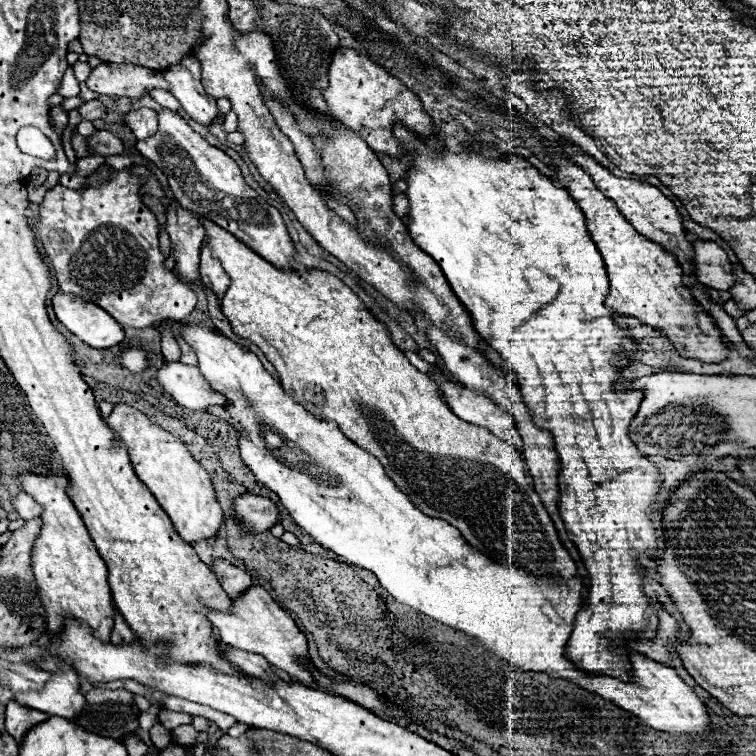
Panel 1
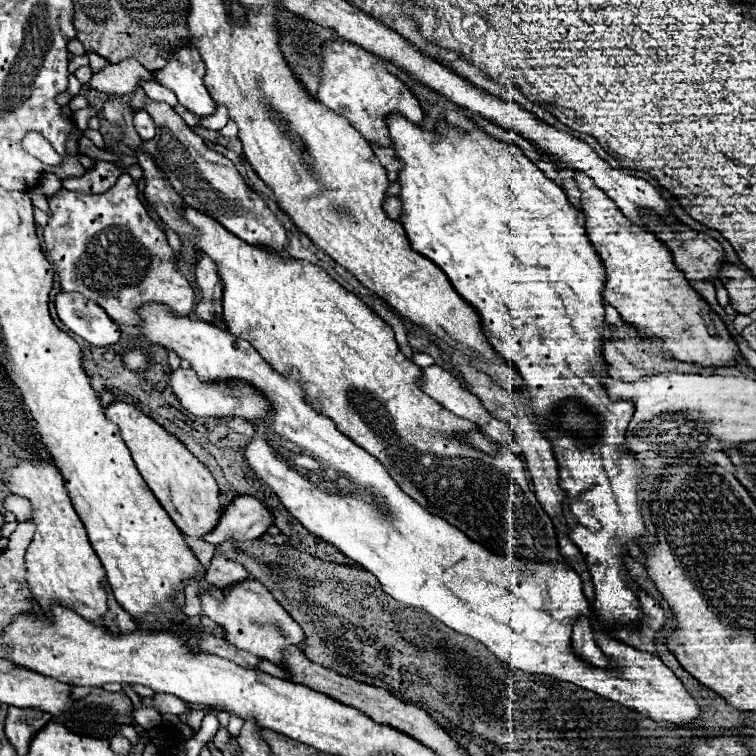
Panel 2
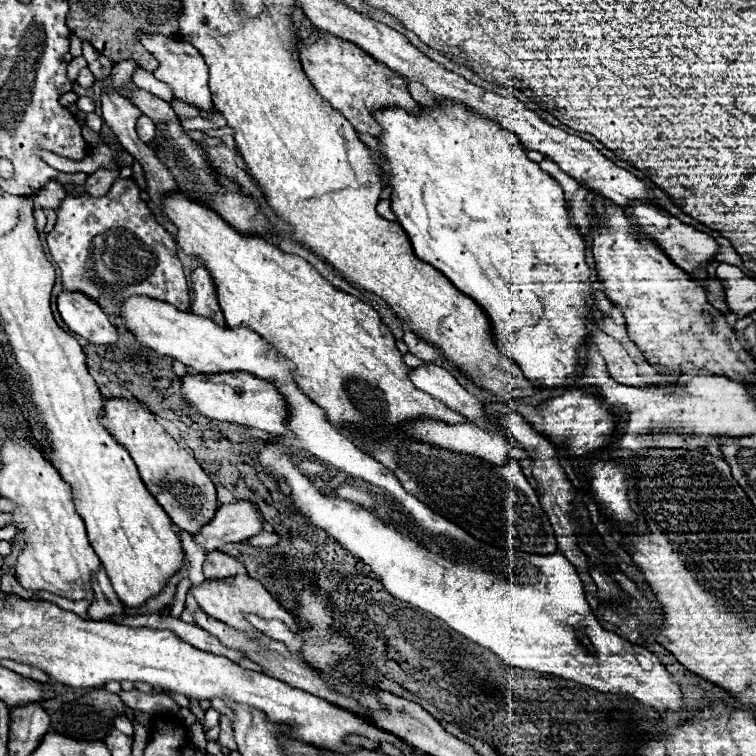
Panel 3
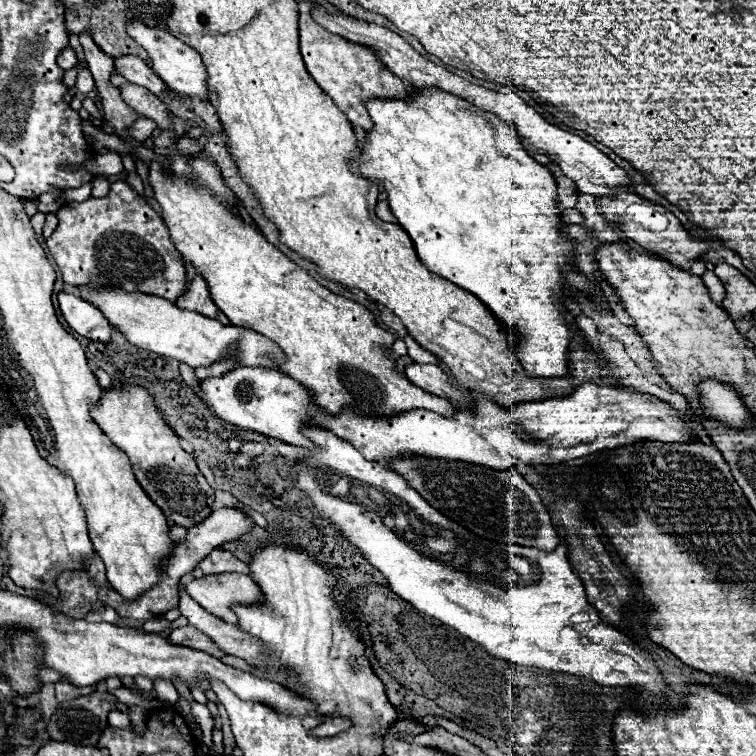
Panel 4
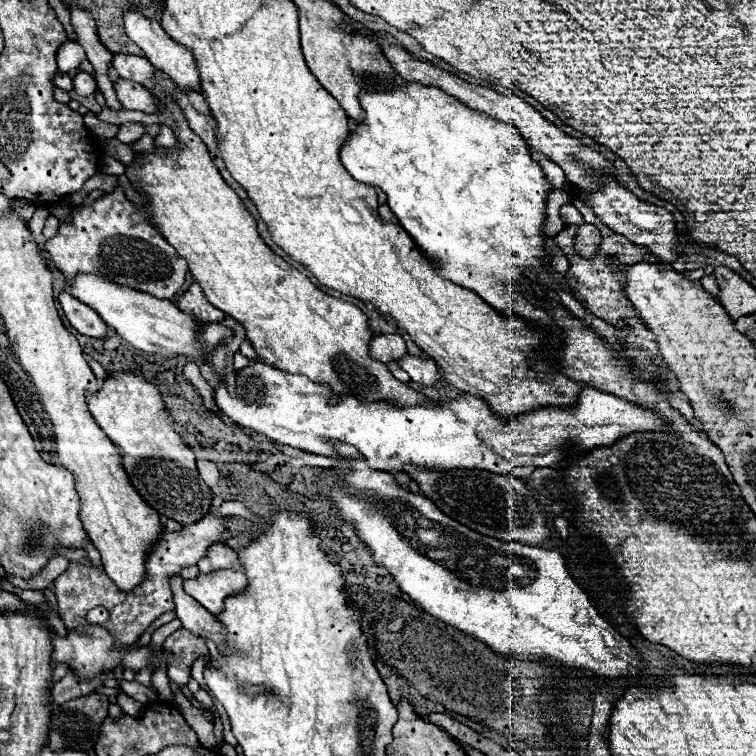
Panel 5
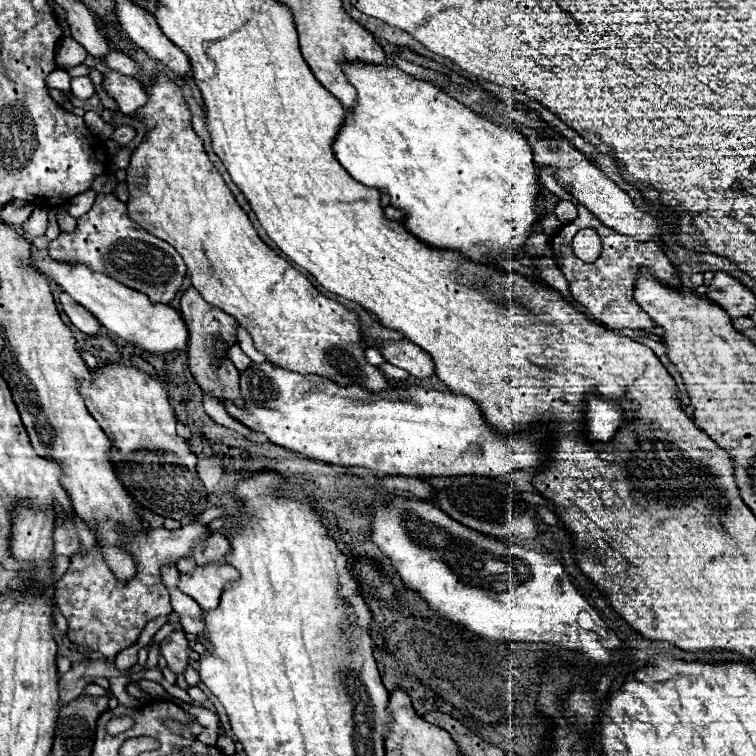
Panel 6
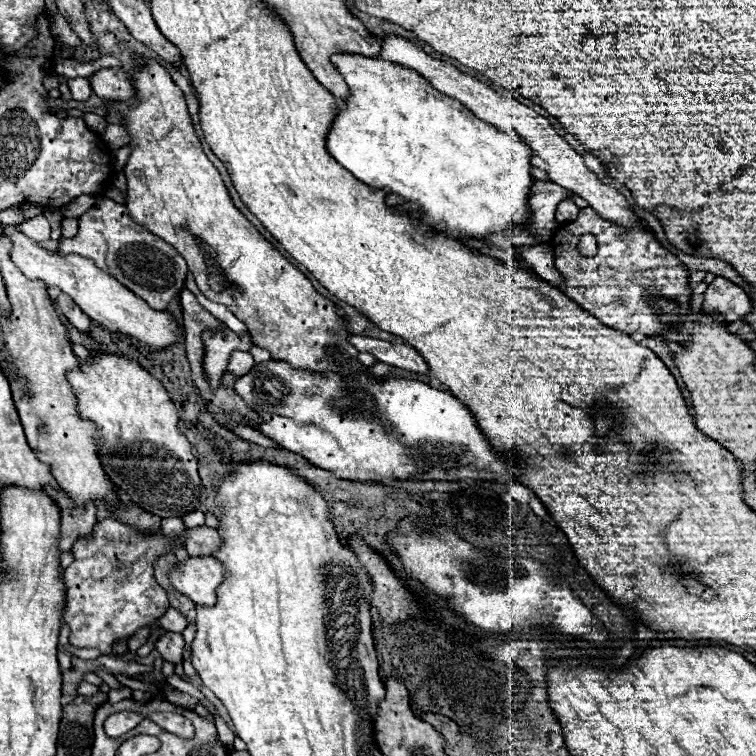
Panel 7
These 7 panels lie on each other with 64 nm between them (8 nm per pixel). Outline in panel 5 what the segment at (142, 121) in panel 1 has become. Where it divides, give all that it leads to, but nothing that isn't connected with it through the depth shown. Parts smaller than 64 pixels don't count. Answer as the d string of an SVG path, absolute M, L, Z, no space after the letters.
M126 122L126 124L120 126L116 138L118 138L120 142L124 142L124 144L132 144L132 142L140 140L142 134L144 134L144 128L142 128L140 122Z

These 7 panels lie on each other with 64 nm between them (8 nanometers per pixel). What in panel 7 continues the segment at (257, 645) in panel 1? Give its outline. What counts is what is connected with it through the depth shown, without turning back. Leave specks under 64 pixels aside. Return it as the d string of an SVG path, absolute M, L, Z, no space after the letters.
M188 556L188 560L178 562L176 570L170 570L170 584L184 596L188 596L192 602L202 604L202 606L214 606L216 604L216 586L224 580L224 570L220 566L220 562L216 562L214 558L192 558Z

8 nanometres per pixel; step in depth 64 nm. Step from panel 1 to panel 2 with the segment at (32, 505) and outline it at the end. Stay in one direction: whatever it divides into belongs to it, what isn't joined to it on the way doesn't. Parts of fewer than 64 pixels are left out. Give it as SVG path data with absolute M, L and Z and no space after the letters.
M6 496L6 498L4 498L4 508L10 510L10 512L14 512L16 518L18 518L18 522L28 520L30 510L32 510L30 502L24 500L24 498L20 498L20 496Z

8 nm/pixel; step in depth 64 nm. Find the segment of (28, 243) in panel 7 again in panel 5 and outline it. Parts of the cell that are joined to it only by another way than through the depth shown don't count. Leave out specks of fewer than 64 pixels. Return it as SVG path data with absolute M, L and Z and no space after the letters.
M78 274L74 280L64 280L64 284L70 288L70 294L76 300L96 310L100 318L110 326L110 330L144 352L186 356L188 360L200 362L206 352L212 352L224 338L232 334L232 330L218 324L210 324L200 332L196 320L190 314L178 310L170 300L158 300L150 294L140 294L138 290L108 282L106 278L100 278L96 274Z

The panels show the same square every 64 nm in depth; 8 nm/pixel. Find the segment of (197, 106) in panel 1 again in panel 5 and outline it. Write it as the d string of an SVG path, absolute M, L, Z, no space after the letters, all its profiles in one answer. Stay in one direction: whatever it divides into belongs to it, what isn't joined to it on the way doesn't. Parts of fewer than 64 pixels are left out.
M124 12L124 28L128 38L132 38L146 54L146 58L160 70L164 70L166 74L170 74L170 78L176 82L176 86L180 90L200 90L200 76L198 76L198 68L194 62L194 56L190 50L186 50L184 46L176 44L160 26L160 22L152 22L152 18L144 18L142 14Z

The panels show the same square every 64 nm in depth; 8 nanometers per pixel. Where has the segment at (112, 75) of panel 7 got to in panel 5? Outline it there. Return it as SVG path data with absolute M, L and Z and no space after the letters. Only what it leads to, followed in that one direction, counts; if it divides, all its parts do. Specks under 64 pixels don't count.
M118 78L114 82L114 90L124 110L142 110L146 114L156 114L154 96L142 84L136 84L126 78Z

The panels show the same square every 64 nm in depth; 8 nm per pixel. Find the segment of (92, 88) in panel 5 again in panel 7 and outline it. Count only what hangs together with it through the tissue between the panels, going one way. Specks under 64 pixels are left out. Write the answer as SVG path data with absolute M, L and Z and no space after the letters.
M70 78L68 88L70 88L70 94L72 94L74 100L84 102L92 96L92 86L90 86L88 78Z

